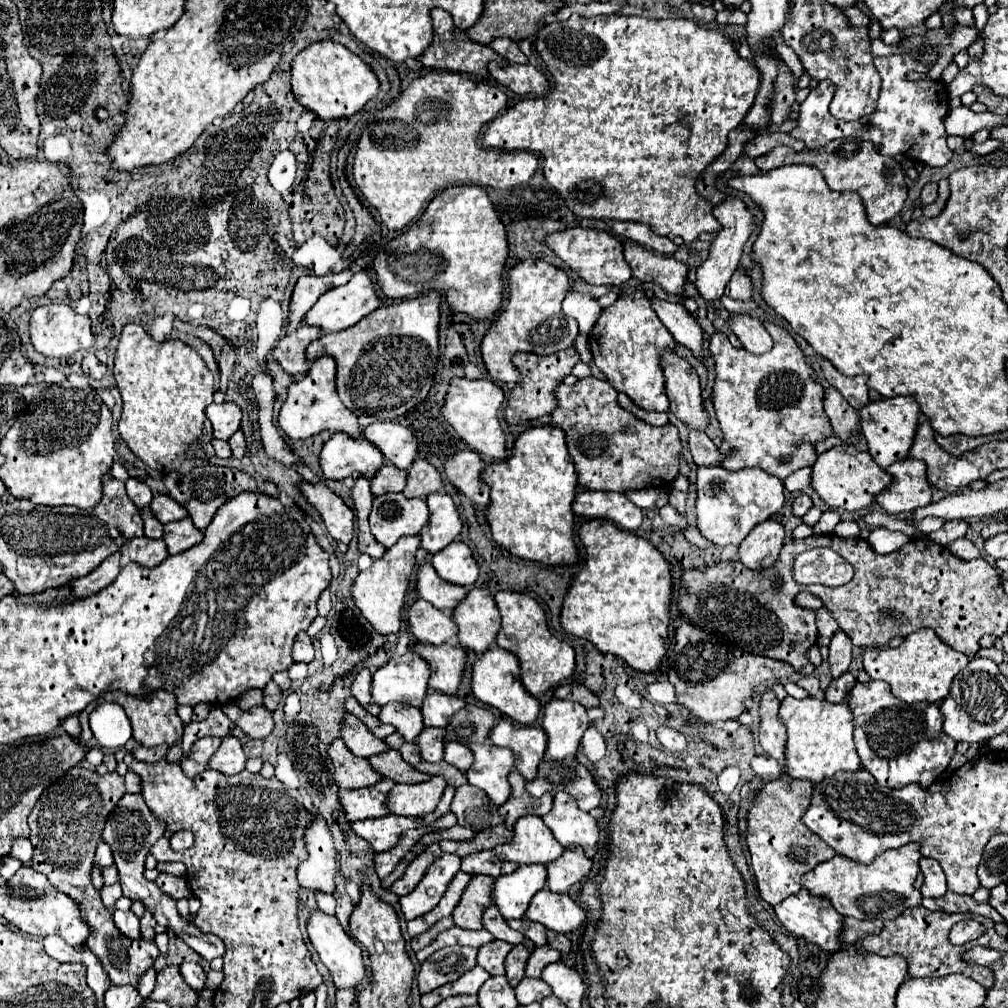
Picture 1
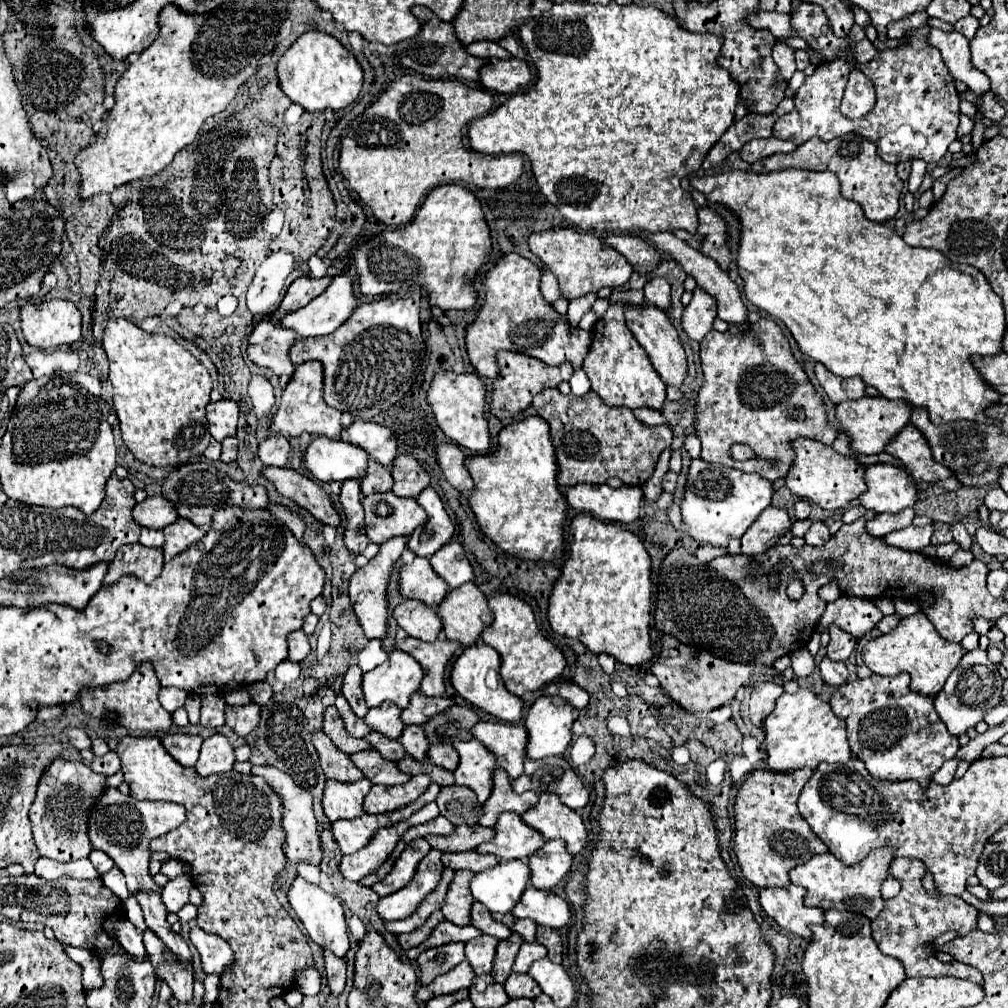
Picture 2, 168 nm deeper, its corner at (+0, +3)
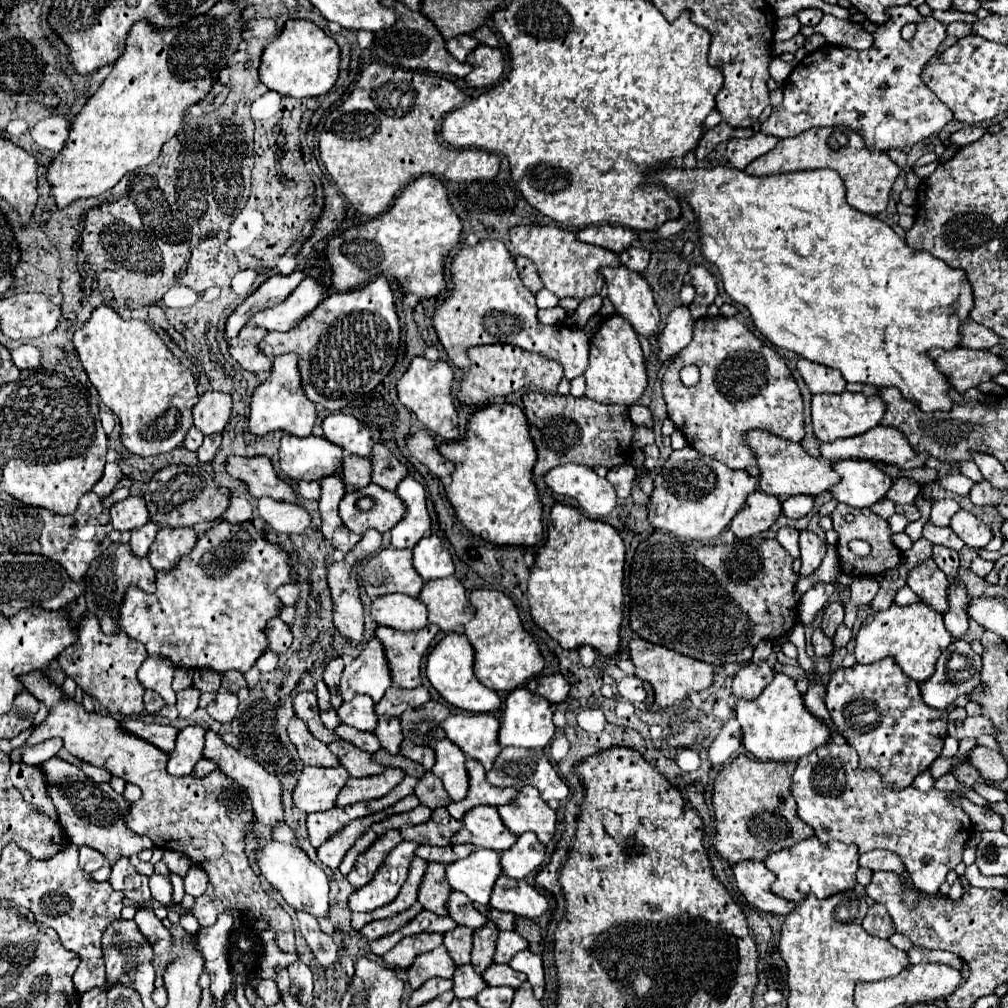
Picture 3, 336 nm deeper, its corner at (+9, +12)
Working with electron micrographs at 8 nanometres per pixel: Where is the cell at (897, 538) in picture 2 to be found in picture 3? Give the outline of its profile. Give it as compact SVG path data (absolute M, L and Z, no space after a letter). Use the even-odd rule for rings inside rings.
M943 499L934 502L932 514L929 516L930 522L940 527L947 527L951 518L960 510L959 504L953 499Z

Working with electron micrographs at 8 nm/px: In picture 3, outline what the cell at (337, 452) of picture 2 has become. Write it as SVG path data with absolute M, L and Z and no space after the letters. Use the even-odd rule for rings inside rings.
M282 436L280 466L296 480L322 480L340 472L344 460L342 446L334 446L324 436Z

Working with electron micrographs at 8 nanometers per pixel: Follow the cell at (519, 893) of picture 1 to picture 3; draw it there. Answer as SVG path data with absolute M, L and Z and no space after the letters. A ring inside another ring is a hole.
M476 850L470 858L452 862L446 868L446 878L454 890L464 892L472 902L488 904L494 884L502 874L500 854L496 850Z

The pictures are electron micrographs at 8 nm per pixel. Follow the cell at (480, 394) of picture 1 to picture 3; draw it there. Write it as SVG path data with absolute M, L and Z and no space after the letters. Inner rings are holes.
M418 356L412 360L406 374L398 380L398 398L400 402L404 402L404 406L408 406L408 410L412 410L418 416L418 420L428 430L442 436L444 440L458 440L460 438L458 410L454 406L452 388L454 388L454 370L446 362L442 360L430 362Z

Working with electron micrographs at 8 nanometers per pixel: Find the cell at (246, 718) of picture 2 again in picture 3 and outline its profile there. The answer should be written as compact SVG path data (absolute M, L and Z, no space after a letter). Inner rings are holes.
M220 690L218 696L214 698L214 702L210 702L206 710L208 710L208 714L216 722L224 724L224 722L232 722L234 720L234 716L238 712L238 704L240 704L240 700L238 700L236 694L230 694L226 690Z

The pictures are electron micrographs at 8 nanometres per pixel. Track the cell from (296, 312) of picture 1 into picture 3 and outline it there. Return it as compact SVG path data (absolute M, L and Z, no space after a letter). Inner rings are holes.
M292 272L288 276L284 274L274 274L272 278L268 278L252 296L248 296L236 310L234 314L230 314L228 322L226 322L226 340L230 342L230 338L234 338L244 324L250 322L250 318L270 306L276 306L278 302L286 300L296 288L298 284L306 278L304 272Z

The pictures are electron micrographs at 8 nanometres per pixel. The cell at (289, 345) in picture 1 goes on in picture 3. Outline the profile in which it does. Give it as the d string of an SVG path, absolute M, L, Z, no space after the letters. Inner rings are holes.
M246 324L236 342L230 344L230 356L248 372L270 372L272 370L272 360L260 350L260 342L268 330L262 330L260 326Z

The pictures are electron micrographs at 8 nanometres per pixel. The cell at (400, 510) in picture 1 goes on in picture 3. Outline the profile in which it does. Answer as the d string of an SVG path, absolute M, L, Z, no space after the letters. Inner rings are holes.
M368 484L362 490L348 492L340 502L340 518L356 534L374 528L378 532L392 530L404 516L404 504L396 492L384 490L378 484Z

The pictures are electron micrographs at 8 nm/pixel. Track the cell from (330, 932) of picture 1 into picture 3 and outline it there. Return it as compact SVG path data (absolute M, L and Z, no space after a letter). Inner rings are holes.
M274 840L274 842L260 846L256 856L258 856L260 870L262 870L264 878L268 880L268 884L272 884L276 890L280 890L280 894L284 896L284 900L288 902L288 906L292 910L308 912L316 918L328 916L328 908L330 908L330 904L328 904L328 876L306 856L304 850Z

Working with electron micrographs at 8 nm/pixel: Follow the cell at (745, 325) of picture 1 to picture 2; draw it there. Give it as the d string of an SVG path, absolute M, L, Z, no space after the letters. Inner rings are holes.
M663 231L663 233L651 233L649 235L649 241L653 241L661 251L669 253L683 269L687 275L693 275L693 279L697 281L697 287L701 287L701 291L709 293L715 301L717 301L717 317L727 321L727 323L745 323L747 321L747 309L741 301L741 295L739 295L739 289L737 285L729 279L729 275L717 265L715 259L711 257L705 257L701 251L689 247L685 241L677 239L671 231Z

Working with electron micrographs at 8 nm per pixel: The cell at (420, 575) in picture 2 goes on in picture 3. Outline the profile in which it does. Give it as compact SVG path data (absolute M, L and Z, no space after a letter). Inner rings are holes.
M386 548L372 556L362 568L362 586L372 600L392 592L418 596L424 578L412 564L412 550Z

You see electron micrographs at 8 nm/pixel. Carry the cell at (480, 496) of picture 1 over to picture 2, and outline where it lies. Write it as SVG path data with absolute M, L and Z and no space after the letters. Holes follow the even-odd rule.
M441 443L437 449L437 463L445 475L445 479L457 489L457 491L471 491L473 489L473 479L469 471L463 467L465 453L453 445L453 443Z

